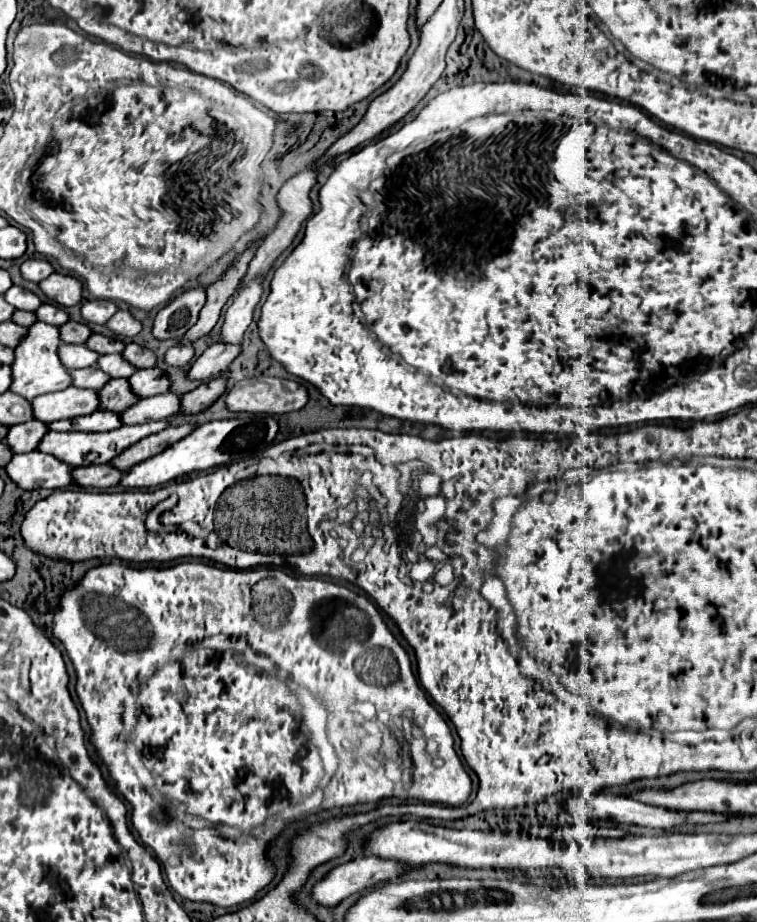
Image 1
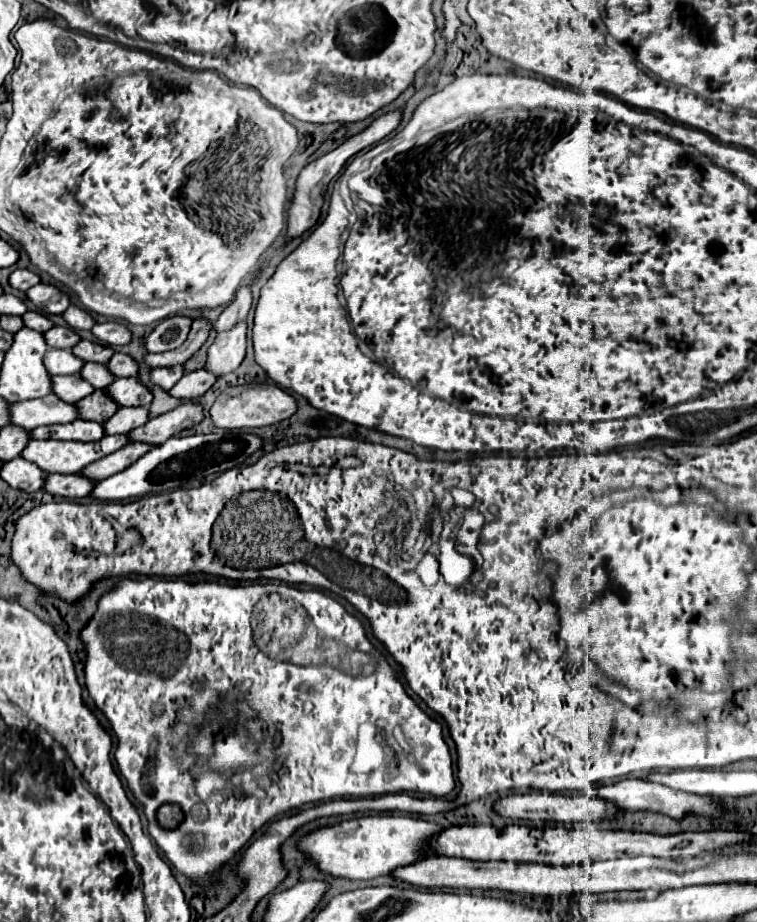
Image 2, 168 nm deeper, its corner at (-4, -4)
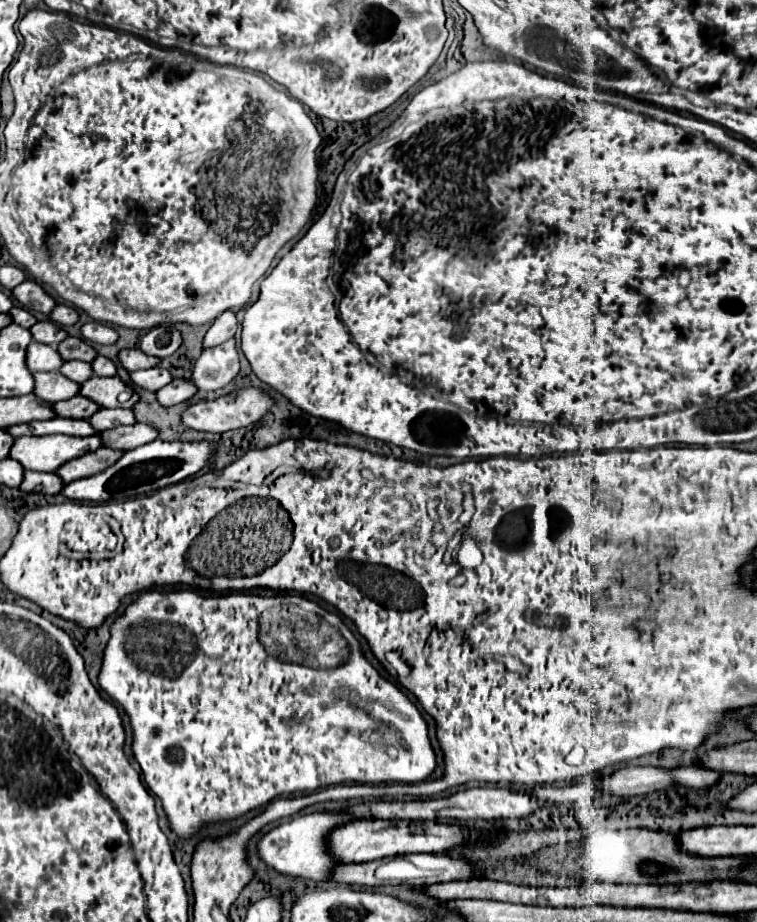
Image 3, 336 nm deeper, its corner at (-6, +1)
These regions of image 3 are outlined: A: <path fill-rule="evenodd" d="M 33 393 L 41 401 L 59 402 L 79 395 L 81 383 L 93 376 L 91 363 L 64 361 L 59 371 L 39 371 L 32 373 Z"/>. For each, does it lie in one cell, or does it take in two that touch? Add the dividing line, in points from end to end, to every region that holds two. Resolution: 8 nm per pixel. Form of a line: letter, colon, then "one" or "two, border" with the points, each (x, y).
A: two, border (57, 371), (69, 378), (80, 385)

